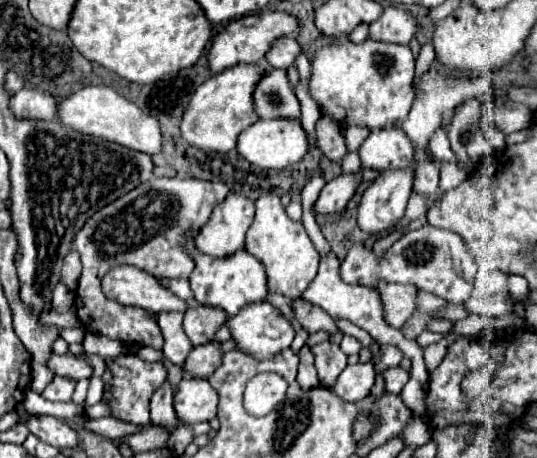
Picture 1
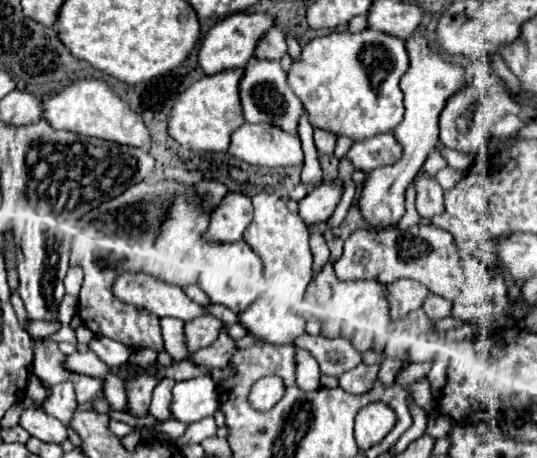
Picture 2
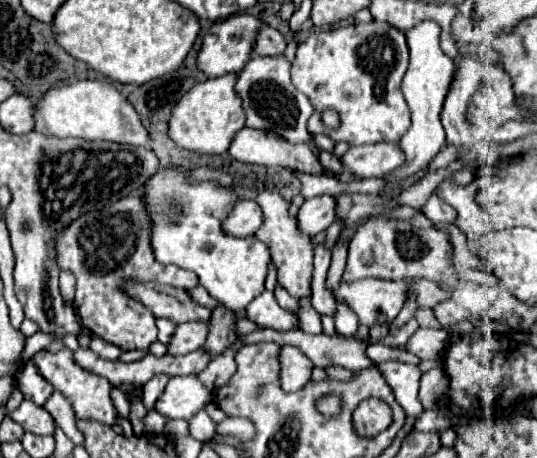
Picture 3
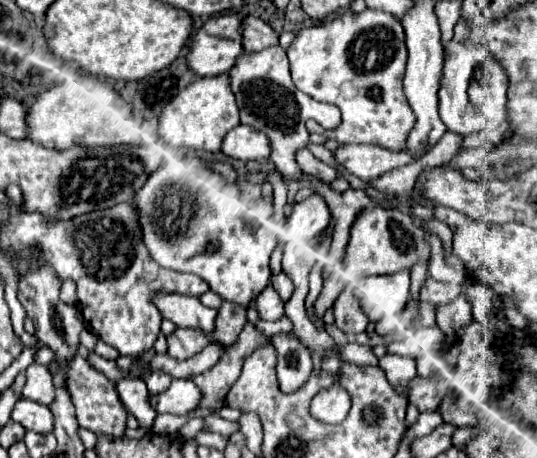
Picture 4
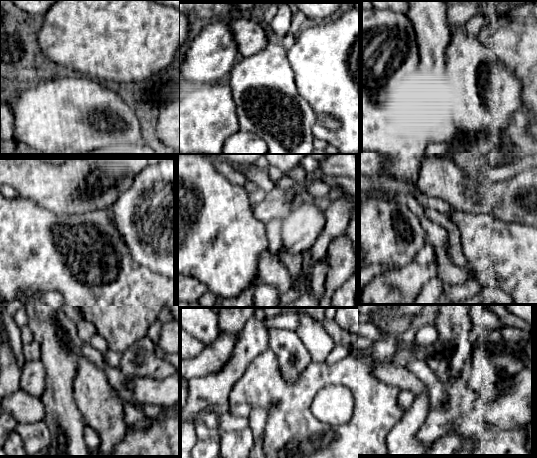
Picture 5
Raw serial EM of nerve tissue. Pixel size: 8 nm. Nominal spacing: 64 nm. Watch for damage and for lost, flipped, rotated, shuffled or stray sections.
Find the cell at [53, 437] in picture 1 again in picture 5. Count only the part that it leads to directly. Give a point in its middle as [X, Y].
[25, 408]

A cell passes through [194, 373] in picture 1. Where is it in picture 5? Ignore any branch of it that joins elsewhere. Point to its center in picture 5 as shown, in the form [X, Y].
[232, 317]

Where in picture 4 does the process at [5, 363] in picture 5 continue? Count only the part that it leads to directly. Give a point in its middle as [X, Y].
[2, 413]

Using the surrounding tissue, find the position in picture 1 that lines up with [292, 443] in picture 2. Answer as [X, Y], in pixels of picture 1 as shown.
[287, 442]

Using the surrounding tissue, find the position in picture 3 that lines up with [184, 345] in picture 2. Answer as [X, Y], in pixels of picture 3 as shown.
[179, 344]

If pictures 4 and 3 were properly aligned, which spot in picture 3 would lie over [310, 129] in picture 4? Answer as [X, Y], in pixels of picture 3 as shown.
[313, 131]

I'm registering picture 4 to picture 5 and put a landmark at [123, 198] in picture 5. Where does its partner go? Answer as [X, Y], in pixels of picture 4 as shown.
[133, 193]

